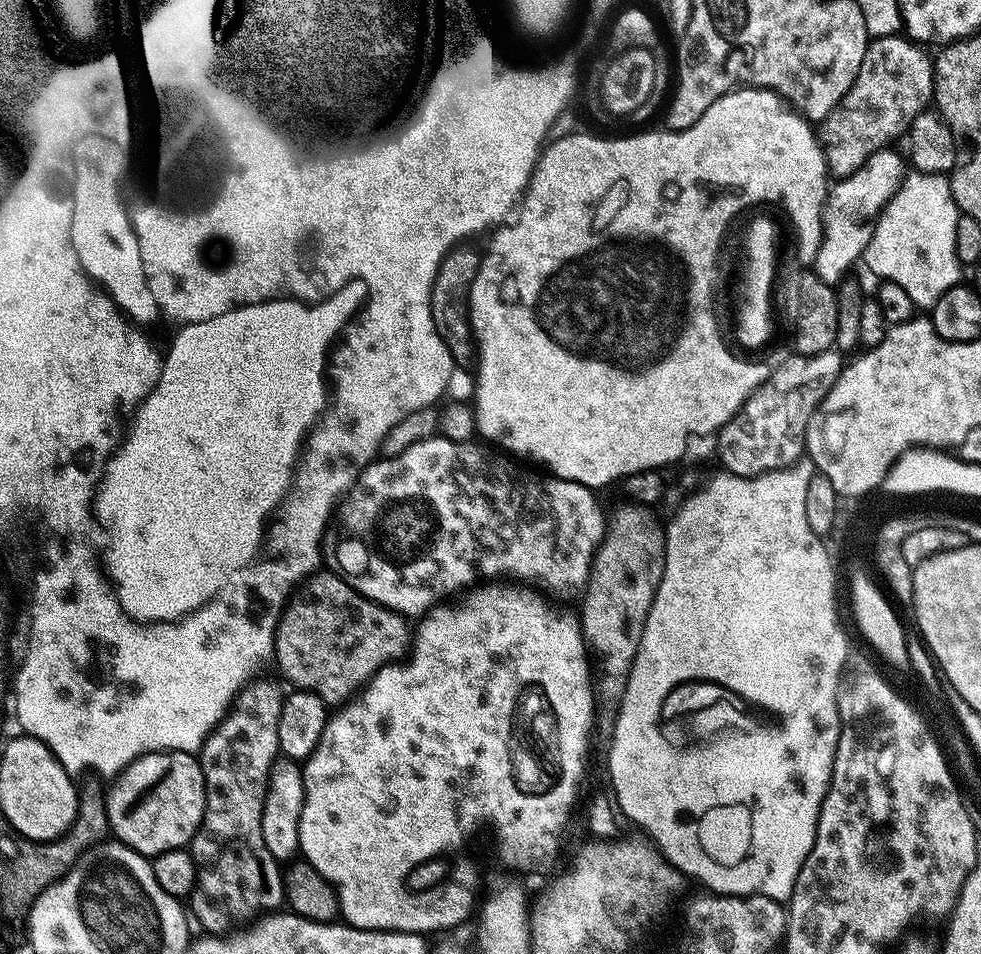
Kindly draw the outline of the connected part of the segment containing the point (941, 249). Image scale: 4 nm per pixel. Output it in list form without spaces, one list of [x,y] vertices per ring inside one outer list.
[[[915,170],[907,173],[873,223],[871,240],[861,256],[862,264],[865,264],[881,281],[898,283],[902,286],[902,289],[910,294],[917,309],[931,309],[932,305],[938,302],[938,298],[946,294],[946,290],[950,290],[962,280],[960,274],[964,268],[954,248],[959,215],[960,211],[954,202],[951,181],[947,175],[934,175]]]

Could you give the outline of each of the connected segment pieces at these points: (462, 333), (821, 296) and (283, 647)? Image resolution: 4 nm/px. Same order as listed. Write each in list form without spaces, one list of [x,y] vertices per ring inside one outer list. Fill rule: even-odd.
[[[457,246],[446,253],[444,261],[438,266],[438,274],[434,278],[434,286],[430,294],[430,310],[434,318],[434,326],[446,342],[446,350],[450,350],[452,363],[457,369],[471,369],[474,364],[474,341],[472,325],[468,323],[468,299],[474,286],[474,278],[480,269],[479,251],[475,252],[468,246]]]
[[[793,262],[779,265],[773,283],[772,304],[775,313],[790,332],[797,355],[829,351],[836,343],[837,300],[835,289],[816,276],[811,269]]]
[[[317,570],[313,572],[303,584],[299,585],[299,587],[293,591],[284,611],[280,613],[280,620],[276,623],[274,661],[276,660],[277,666],[280,667],[281,674],[292,683],[291,687],[293,689],[302,692],[313,692],[314,694],[318,694],[318,698],[322,698],[325,704],[329,706],[339,706],[359,692],[360,689],[368,683],[368,679],[371,678],[379,668],[384,667],[386,664],[393,663],[405,655],[405,652],[410,646],[410,624],[400,613],[392,612],[380,604],[375,604],[372,600],[367,600],[362,593],[349,586],[347,580],[335,571],[332,571],[333,573],[324,571],[325,570]]]

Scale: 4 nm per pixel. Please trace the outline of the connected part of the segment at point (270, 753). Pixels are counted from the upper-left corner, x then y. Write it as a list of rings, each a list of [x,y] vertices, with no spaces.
[[[260,679],[249,680],[240,689],[232,701],[232,707],[204,740],[198,753],[200,769],[206,782],[206,806],[204,821],[190,845],[196,863],[196,888],[190,897],[190,907],[197,914],[203,931],[208,934],[227,933],[241,922],[279,909],[286,900],[281,865],[270,854],[270,850],[266,850],[266,841],[262,838],[262,810],[268,789],[268,775],[280,752],[278,718],[282,718],[286,692],[274,681]]]

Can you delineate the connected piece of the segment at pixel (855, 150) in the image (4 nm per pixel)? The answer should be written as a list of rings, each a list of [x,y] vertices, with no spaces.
[[[900,34],[877,36],[869,43],[866,58],[862,58],[862,70],[858,70],[858,78],[854,78],[854,86],[850,86],[846,98],[842,98],[840,105],[818,124],[818,139],[824,150],[824,161],[833,177],[843,178],[854,174],[874,153],[889,147],[892,141],[888,140],[896,140],[899,136],[901,139],[919,112],[929,107],[934,96],[934,60],[923,51],[927,52],[919,43]]]

